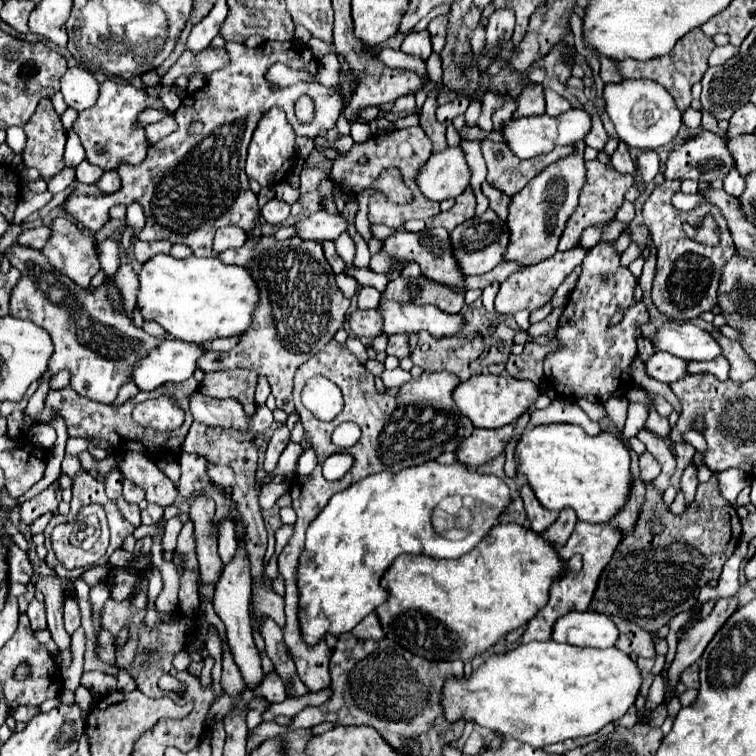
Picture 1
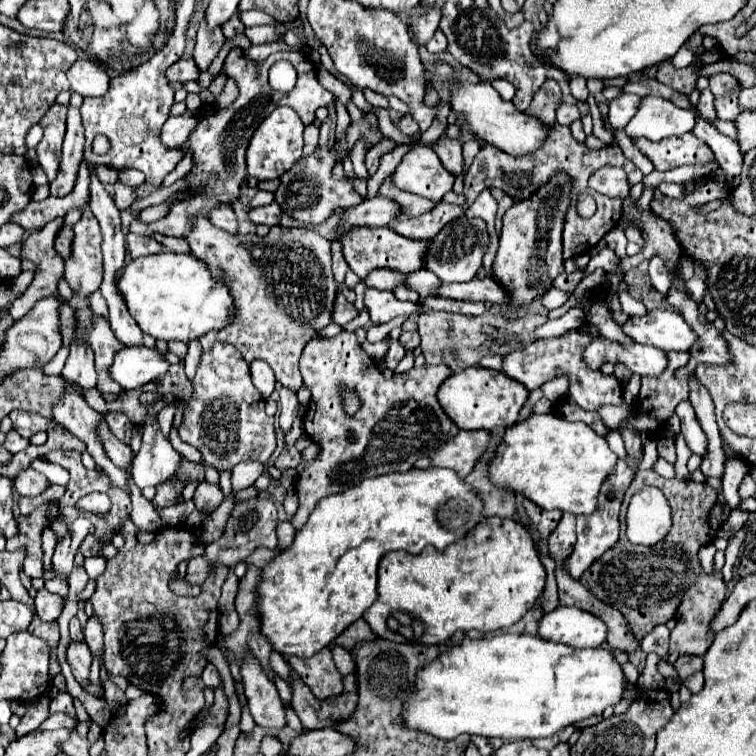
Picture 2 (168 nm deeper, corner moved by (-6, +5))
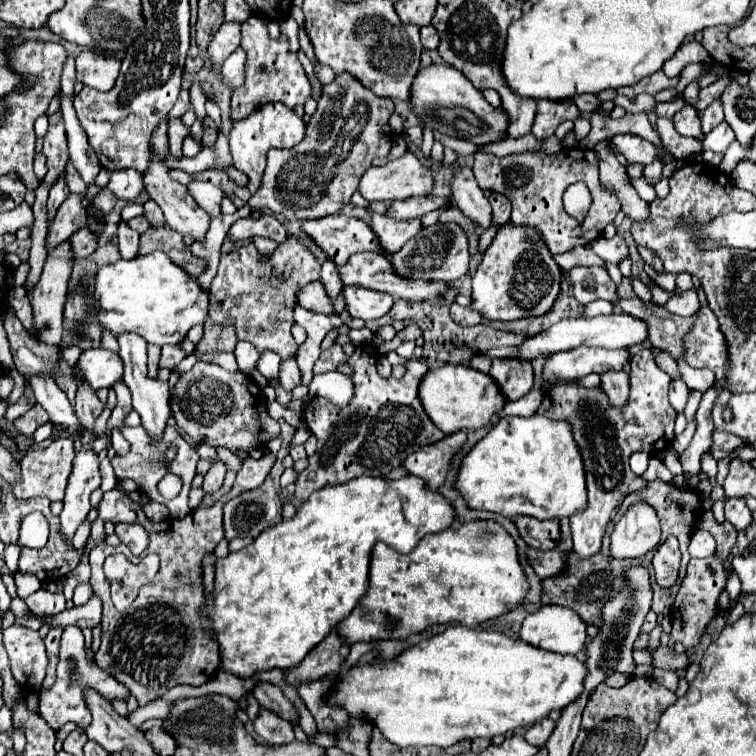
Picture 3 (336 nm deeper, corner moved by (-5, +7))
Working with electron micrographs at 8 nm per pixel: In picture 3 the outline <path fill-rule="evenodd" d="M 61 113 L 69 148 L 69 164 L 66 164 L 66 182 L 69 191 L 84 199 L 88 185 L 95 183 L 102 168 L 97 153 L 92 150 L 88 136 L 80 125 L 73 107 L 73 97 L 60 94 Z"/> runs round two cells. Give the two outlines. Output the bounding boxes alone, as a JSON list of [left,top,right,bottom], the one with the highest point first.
[[60,94,103,185],[65,164,88,199]]

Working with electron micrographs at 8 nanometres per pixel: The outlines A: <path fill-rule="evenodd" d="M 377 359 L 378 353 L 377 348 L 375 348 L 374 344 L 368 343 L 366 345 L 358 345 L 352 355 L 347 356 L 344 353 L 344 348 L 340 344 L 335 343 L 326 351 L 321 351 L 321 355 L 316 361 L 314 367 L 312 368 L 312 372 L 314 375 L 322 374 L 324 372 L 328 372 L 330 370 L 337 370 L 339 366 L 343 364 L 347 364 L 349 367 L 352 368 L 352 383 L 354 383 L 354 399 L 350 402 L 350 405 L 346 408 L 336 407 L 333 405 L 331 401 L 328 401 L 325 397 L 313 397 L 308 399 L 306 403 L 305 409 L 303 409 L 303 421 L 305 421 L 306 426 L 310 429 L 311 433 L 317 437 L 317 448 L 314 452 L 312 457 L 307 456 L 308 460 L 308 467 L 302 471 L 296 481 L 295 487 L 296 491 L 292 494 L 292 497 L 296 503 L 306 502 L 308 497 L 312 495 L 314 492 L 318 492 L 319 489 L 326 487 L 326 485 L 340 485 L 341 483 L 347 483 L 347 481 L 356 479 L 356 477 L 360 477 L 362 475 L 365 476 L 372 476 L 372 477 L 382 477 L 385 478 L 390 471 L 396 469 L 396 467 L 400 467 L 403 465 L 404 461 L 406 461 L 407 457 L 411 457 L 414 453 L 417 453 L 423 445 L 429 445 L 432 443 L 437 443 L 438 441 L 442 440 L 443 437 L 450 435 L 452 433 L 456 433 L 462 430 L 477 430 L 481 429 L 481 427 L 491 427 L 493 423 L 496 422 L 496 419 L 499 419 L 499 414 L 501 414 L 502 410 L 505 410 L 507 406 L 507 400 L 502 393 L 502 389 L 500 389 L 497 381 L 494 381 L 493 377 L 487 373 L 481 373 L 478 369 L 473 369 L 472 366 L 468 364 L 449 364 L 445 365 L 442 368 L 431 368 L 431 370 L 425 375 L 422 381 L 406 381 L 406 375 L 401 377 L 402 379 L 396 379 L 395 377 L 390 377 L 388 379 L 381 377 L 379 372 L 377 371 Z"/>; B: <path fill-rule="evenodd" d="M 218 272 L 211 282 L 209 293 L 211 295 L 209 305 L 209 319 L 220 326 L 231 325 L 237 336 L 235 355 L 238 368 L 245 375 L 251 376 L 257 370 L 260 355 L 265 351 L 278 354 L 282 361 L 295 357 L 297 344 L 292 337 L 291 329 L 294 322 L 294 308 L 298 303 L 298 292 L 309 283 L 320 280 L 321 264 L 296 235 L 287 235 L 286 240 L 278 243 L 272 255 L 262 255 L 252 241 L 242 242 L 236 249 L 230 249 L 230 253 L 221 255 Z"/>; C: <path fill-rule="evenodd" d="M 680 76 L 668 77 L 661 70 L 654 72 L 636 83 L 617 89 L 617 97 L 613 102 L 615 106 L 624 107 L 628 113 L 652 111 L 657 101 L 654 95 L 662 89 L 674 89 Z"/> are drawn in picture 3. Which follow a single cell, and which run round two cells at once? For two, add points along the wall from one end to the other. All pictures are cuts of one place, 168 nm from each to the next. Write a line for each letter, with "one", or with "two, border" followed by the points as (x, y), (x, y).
A: two, border (421, 382), (418, 393), (425, 412), (445, 435)
B: two, border (237, 340), (247, 340), (260, 354)
C: two, border (617, 94), (634, 97), (639, 93), (648, 92), (653, 96)

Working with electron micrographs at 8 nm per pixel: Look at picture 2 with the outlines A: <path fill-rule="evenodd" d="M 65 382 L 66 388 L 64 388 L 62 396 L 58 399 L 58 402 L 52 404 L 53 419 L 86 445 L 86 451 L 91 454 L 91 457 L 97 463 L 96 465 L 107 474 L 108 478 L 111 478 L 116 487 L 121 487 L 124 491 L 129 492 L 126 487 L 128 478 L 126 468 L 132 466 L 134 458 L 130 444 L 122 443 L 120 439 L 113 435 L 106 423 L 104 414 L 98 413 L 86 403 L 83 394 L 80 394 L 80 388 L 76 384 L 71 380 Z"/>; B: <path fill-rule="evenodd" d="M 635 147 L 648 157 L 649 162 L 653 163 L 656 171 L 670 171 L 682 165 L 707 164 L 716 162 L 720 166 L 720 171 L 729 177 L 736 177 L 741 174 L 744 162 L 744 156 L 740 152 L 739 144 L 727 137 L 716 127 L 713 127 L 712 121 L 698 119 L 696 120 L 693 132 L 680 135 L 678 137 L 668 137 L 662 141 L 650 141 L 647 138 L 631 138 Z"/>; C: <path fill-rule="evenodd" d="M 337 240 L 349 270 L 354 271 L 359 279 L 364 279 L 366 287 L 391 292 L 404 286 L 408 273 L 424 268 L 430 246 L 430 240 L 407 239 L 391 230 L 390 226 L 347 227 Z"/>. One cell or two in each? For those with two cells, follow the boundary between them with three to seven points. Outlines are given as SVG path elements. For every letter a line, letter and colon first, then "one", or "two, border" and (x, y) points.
A: two, border (103, 417), (94, 430), (110, 460), (116, 466), (125, 470)
B: two, border (693, 132), (710, 149), (714, 156), (714, 161)
C: two, border (407, 274), (384, 267), (374, 268), (364, 279)

